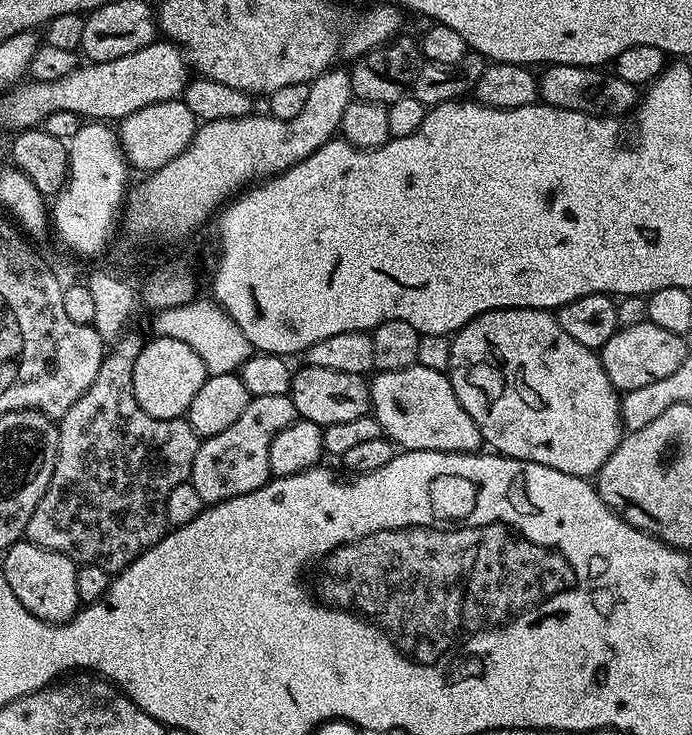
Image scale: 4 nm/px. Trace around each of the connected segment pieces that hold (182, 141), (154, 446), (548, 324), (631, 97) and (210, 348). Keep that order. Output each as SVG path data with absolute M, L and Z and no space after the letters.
M183 99L167 100L166 102L154 102L150 106L142 106L142 110L134 110L129 116L125 116L118 124L118 139L120 149L124 151L124 159L133 169L140 174L156 172L166 162L178 158L186 146L194 138L198 127L196 116L186 106Z
M125 331L105 351L102 366L98 366L98 374L95 375L94 382L90 382L90 388L86 390L86 394L82 394L82 398L78 398L78 402L74 402L74 406L70 406L70 410L66 410L66 414L59 417L58 450L60 452L56 455L54 462L54 474L50 478L50 486L46 490L46 494L42 494L34 514L30 514L30 522L24 531L24 536L32 544L42 546L46 550L54 550L58 554L66 554L70 559L76 561L77 565L102 566L102 570L113 574L121 572L126 566L130 566L130 562L134 562L146 550L150 550L150 546L154 546L164 537L164 533L169 527L166 498L170 498L170 490L174 490L174 486L189 483L194 466L194 454L198 454L198 446L201 441L201 437L197 436L187 418L179 420L154 418L150 414L146 414L146 410L142 410L142 406L138 406L138 398L134 398L134 362L143 350L145 341L140 340L139 334L132 331Z
M499 308L493 312L484 312L455 333L451 337L451 343L447 378L452 384L458 402L462 402L462 410L466 410L470 418L474 418L474 426L478 426L484 444L493 453L509 456L515 460L538 462L542 466L550 466L550 470L562 470L562 474L592 478L620 445L626 429L620 422L621 397L617 389L612 387L610 378L606 378L606 370L602 366L599 355L593 349L582 346L582 342L574 342L574 338L570 338L570 334L562 330L562 326L551 311L543 308Z
M549 64L539 73L540 100L543 103L575 112L589 112L592 116L626 116L638 104L637 85L622 82L603 67L583 68L573 64Z
M197 298L191 304L159 309L153 315L156 316L152 320L153 333L186 342L186 346L190 346L190 350L194 350L194 354L202 358L209 376L239 373L241 366L254 354L253 346L246 334L238 330L234 318L230 318L230 314L226 314L215 299L207 299Z

